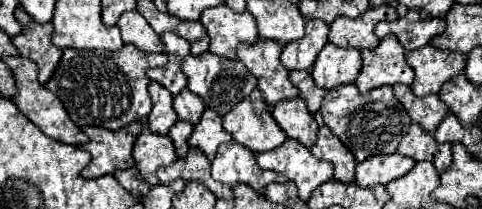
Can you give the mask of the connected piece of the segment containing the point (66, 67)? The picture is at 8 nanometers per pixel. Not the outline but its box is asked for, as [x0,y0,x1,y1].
[45,45,165,131]

